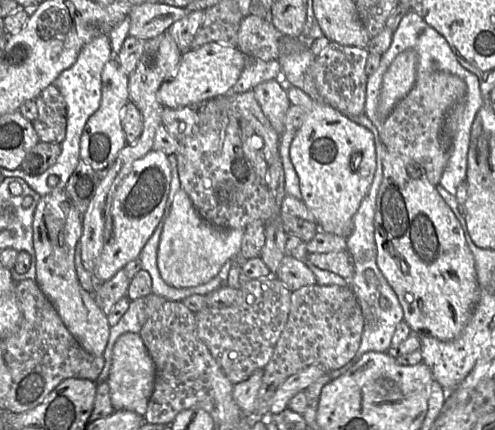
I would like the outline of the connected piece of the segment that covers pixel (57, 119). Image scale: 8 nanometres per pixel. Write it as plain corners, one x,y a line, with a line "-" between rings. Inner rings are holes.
55,84
48,85
35,98
38,116
33,126
40,141
48,143
63,142
67,130
66,102

